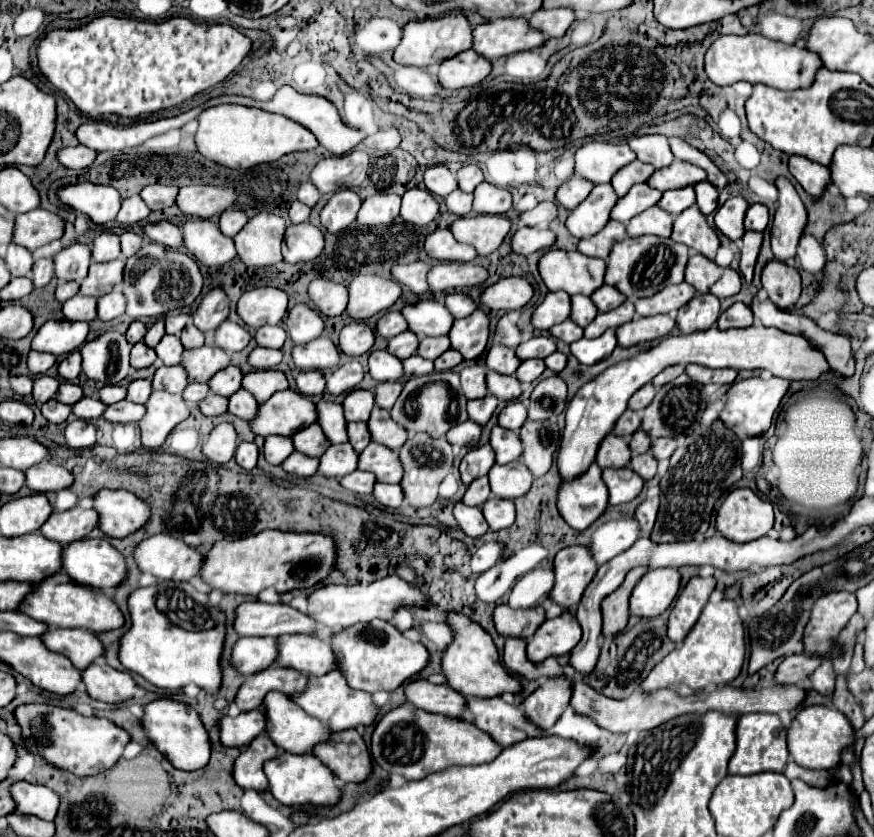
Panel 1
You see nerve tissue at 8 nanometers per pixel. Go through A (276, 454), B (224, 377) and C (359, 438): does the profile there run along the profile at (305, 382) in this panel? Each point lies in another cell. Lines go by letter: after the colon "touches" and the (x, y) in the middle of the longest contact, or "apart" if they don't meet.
A: apart
B: apart
C: apart

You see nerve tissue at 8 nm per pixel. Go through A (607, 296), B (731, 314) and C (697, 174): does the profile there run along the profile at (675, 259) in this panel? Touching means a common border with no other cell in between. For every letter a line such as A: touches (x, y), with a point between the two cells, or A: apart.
A: touches (615, 288)
B: apart
C: apart

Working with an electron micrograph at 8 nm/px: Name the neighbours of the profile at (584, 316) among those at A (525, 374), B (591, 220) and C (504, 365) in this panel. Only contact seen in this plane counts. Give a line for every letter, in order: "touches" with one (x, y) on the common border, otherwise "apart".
A: apart
B: apart
C: apart

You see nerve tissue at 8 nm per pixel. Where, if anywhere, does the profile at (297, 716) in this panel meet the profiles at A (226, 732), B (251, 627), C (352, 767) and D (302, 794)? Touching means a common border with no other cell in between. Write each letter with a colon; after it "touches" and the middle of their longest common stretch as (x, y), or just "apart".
A: touches (265, 718)
B: apart
C: touches (323, 740)
D: touches (294, 752)

